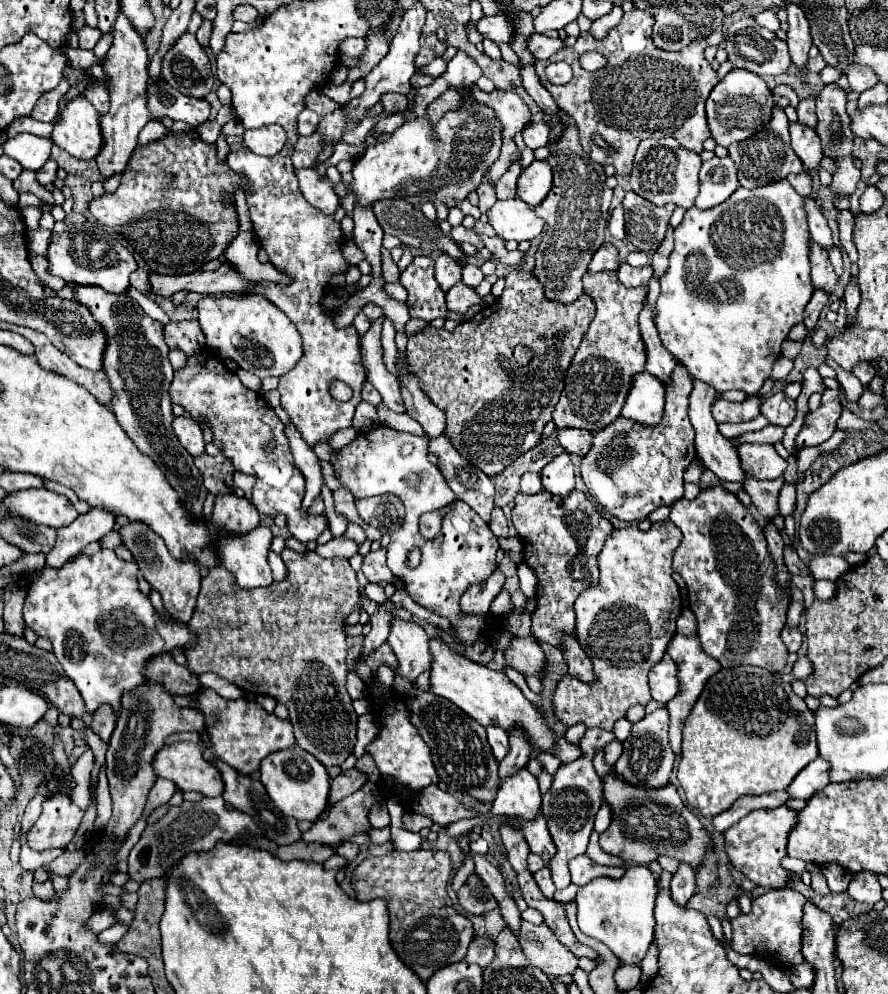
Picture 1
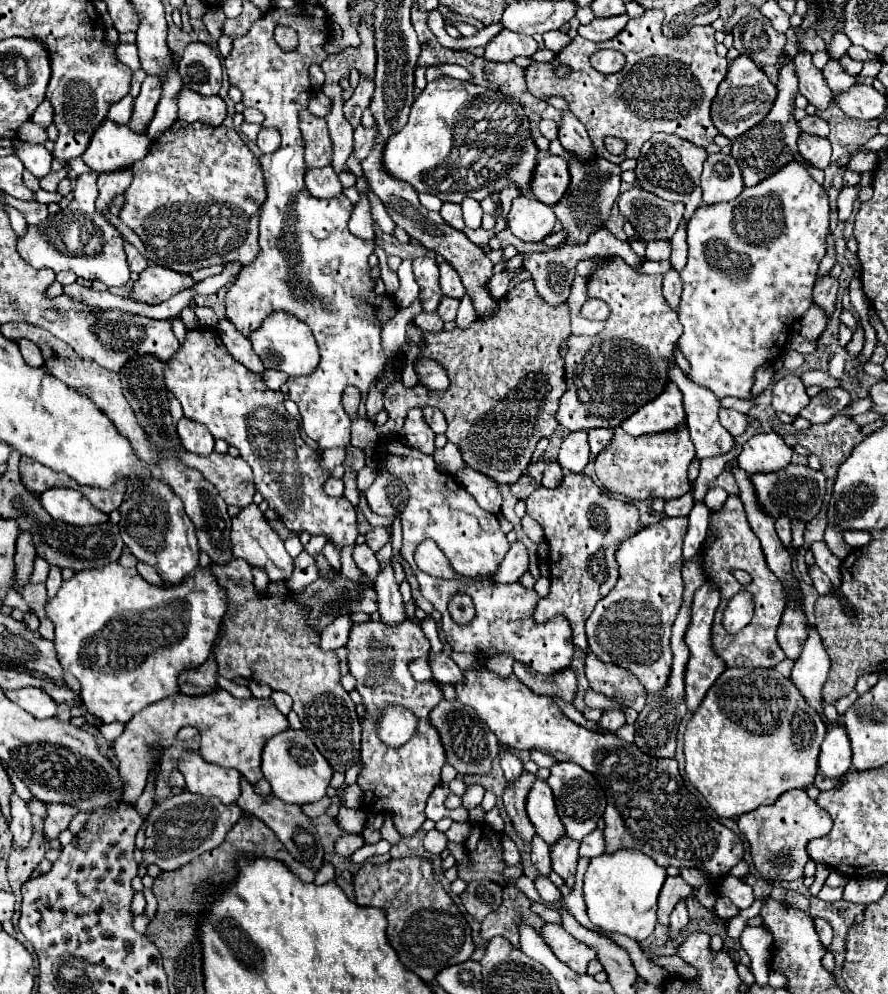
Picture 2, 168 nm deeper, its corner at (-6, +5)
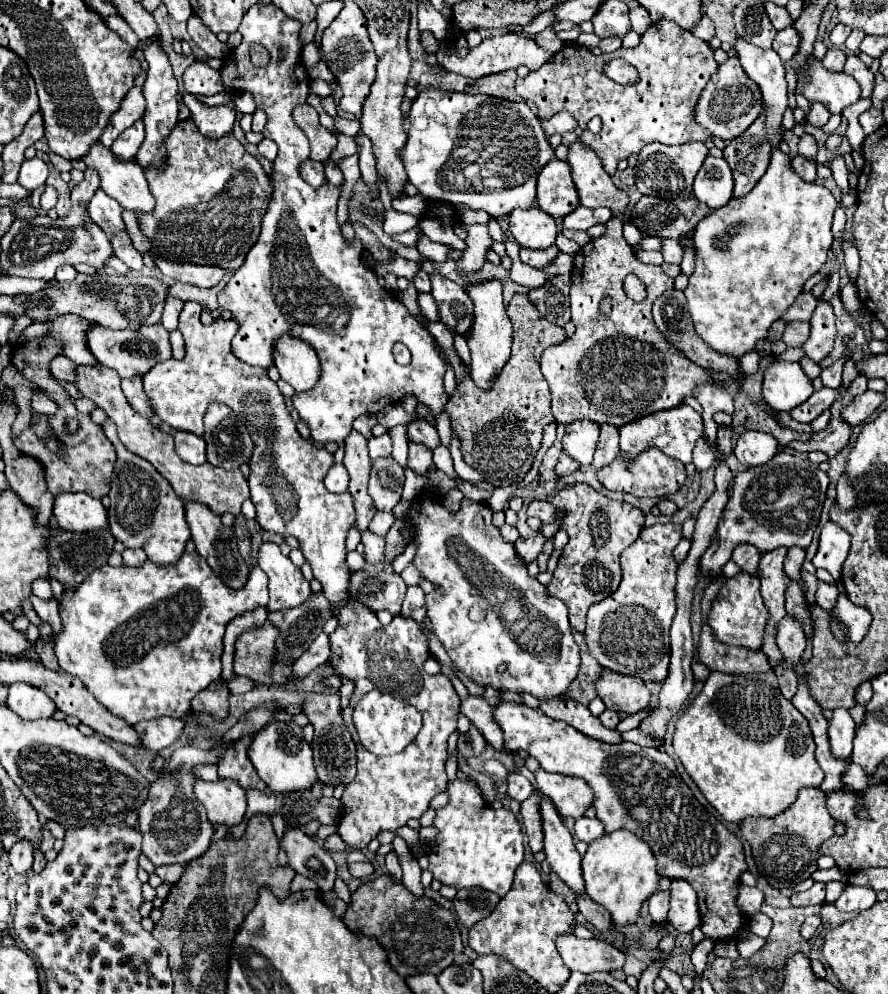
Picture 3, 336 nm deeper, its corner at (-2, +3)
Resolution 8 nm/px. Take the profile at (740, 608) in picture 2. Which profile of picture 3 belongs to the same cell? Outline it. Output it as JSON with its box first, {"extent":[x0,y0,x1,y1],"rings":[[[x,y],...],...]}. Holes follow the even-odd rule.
{"extent":[707,573,769,649],"rings":[[[737,573],[735,577],[729,577],[725,585],[719,589],[717,597],[711,603],[711,609],[707,613],[707,625],[711,627],[711,633],[717,641],[725,645],[737,645],[745,649],[761,649],[765,627],[769,619],[769,609],[765,607],[761,593],[759,593],[759,579],[755,575]]]}

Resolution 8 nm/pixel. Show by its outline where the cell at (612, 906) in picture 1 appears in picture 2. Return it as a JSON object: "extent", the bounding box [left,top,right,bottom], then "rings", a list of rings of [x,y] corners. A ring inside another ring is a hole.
{"extent":[583,849,667,941],"rings":[[[621,849],[613,855],[595,857],[585,873],[583,893],[587,915],[593,925],[607,933],[621,933],[635,941],[645,941],[657,923],[657,895],[667,873],[651,857],[633,849]]]}

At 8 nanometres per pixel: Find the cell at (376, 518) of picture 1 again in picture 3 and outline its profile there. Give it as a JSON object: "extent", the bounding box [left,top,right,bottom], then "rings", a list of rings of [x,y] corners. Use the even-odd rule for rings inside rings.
{"extent":[369,459,405,511],"rings":[[[373,459],[371,461],[371,479],[369,493],[375,499],[375,507],[379,511],[391,511],[403,493],[405,473],[403,467],[391,459]]]}

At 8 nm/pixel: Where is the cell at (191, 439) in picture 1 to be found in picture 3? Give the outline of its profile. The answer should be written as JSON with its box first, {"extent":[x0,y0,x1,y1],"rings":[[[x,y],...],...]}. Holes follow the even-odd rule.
{"extent":[175,431,205,465],"rings":[[[177,431],[175,433],[175,451],[185,463],[191,463],[191,465],[205,463],[205,441],[199,435]]]}

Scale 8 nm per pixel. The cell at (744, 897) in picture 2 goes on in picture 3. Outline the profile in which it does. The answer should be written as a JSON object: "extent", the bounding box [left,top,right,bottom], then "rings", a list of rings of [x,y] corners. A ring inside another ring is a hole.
{"extent":[737,885,763,917],"rings":[[[741,885],[739,887],[739,897],[737,897],[737,905],[743,913],[747,913],[749,917],[753,917],[755,913],[759,913],[763,903],[763,893],[757,887],[747,887]]]}

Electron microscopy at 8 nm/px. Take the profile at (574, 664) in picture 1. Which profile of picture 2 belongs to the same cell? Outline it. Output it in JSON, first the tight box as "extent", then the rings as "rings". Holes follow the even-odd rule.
{"extent":[585,653,647,712],"rings":[[[587,653],[585,675],[593,691],[619,699],[625,707],[631,707],[637,712],[641,712],[645,707],[647,695],[641,689],[637,677],[633,677],[633,673],[613,663],[603,663],[593,653]]]}

